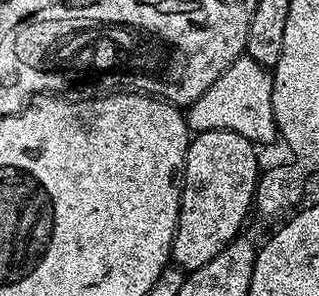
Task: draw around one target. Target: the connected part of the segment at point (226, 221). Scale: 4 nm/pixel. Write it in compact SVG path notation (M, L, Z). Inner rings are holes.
M211 130L196 134L189 141L182 189L180 191L180 215L176 225L176 235L172 241L171 261L185 272L202 268L202 264L210 264L218 252L225 250L241 233L240 230L254 206L256 197L256 179L262 173L262 165L256 159L257 147L246 137L238 136L233 130Z

